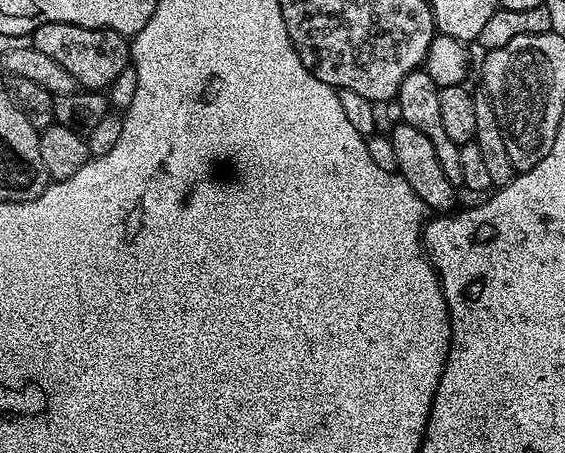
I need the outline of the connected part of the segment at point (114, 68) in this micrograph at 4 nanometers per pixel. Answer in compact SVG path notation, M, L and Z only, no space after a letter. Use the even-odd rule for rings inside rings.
M48 22L32 33L32 44L40 50L40 54L48 54L48 58L58 56L60 66L72 75L82 72L86 80L81 87L86 90L109 89L116 74L127 68L132 60L131 41L120 32L106 36L106 28L85 28L83 32L78 32L75 24Z

